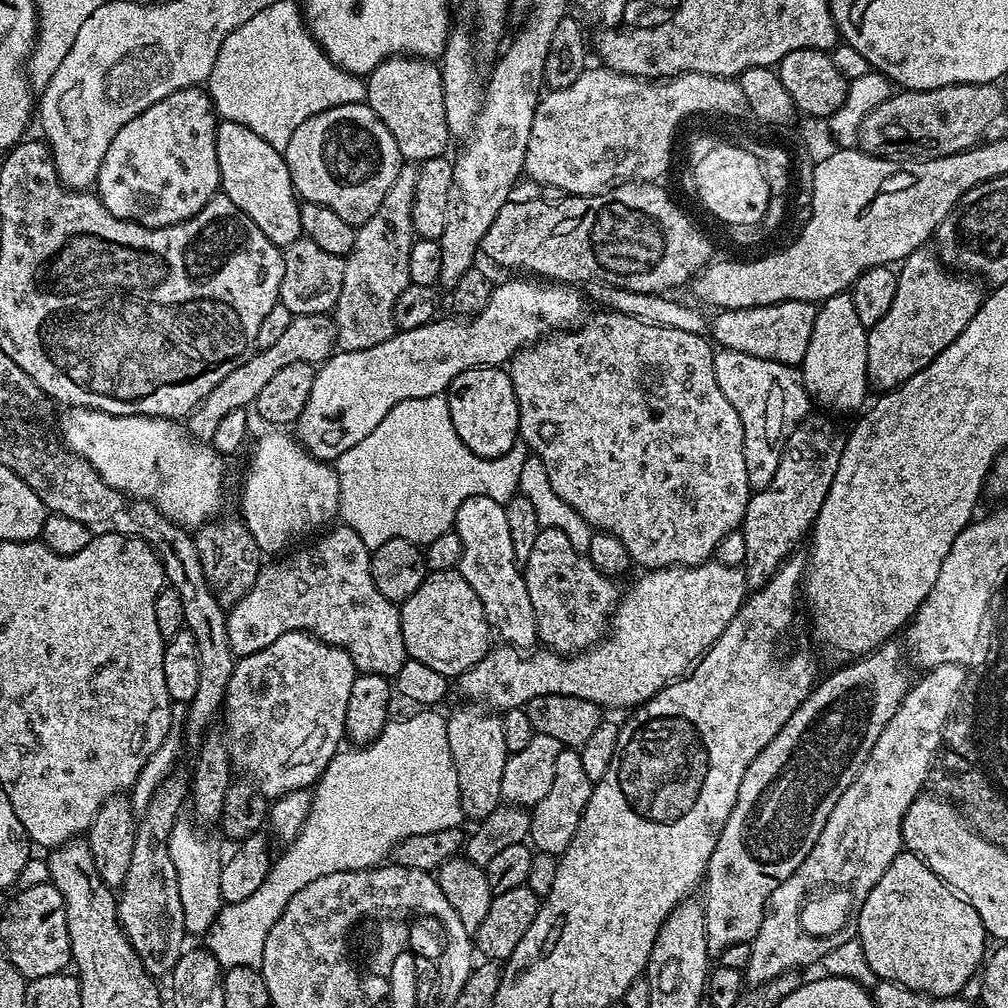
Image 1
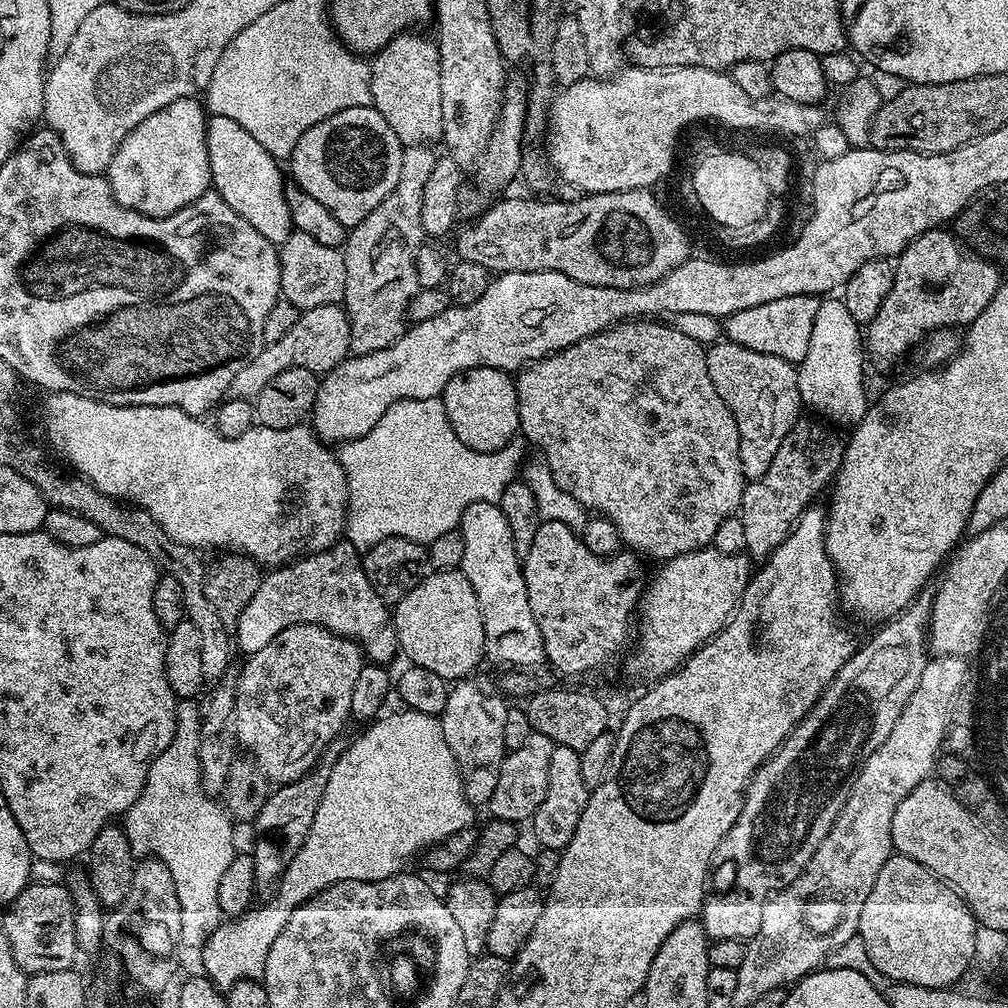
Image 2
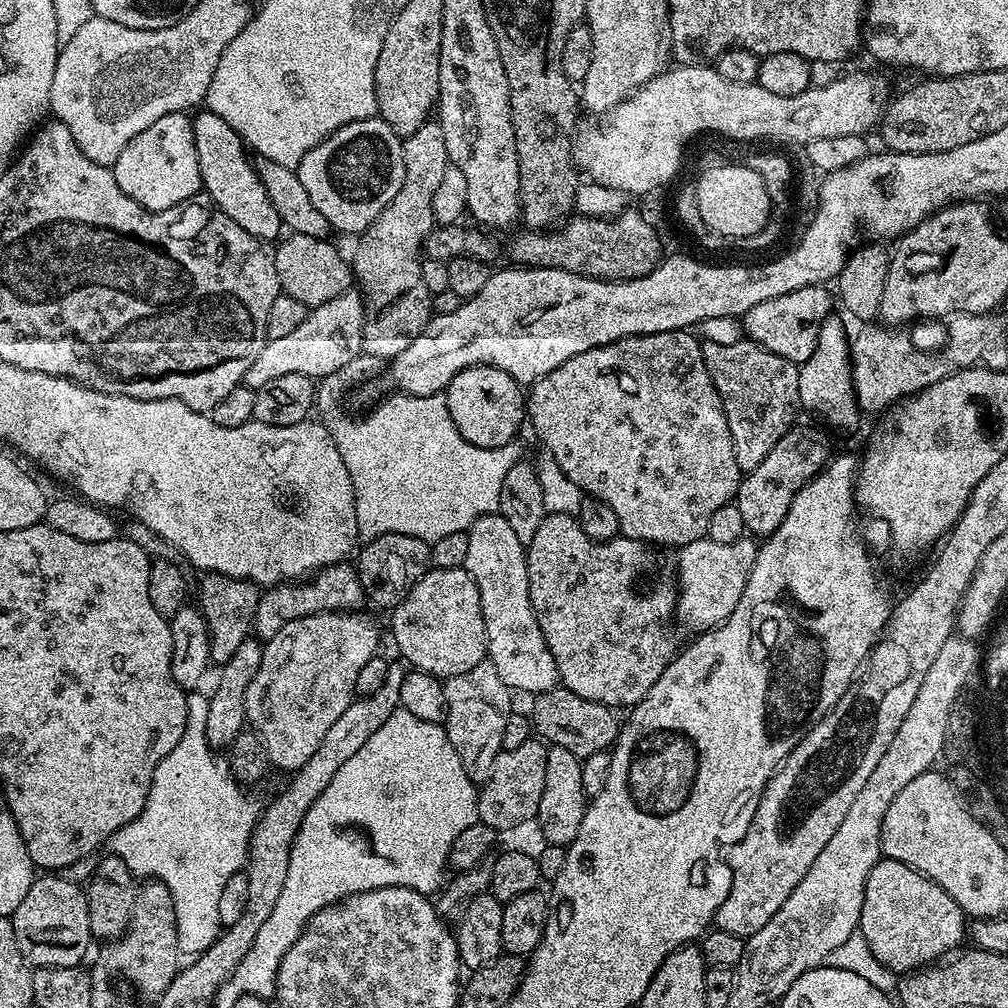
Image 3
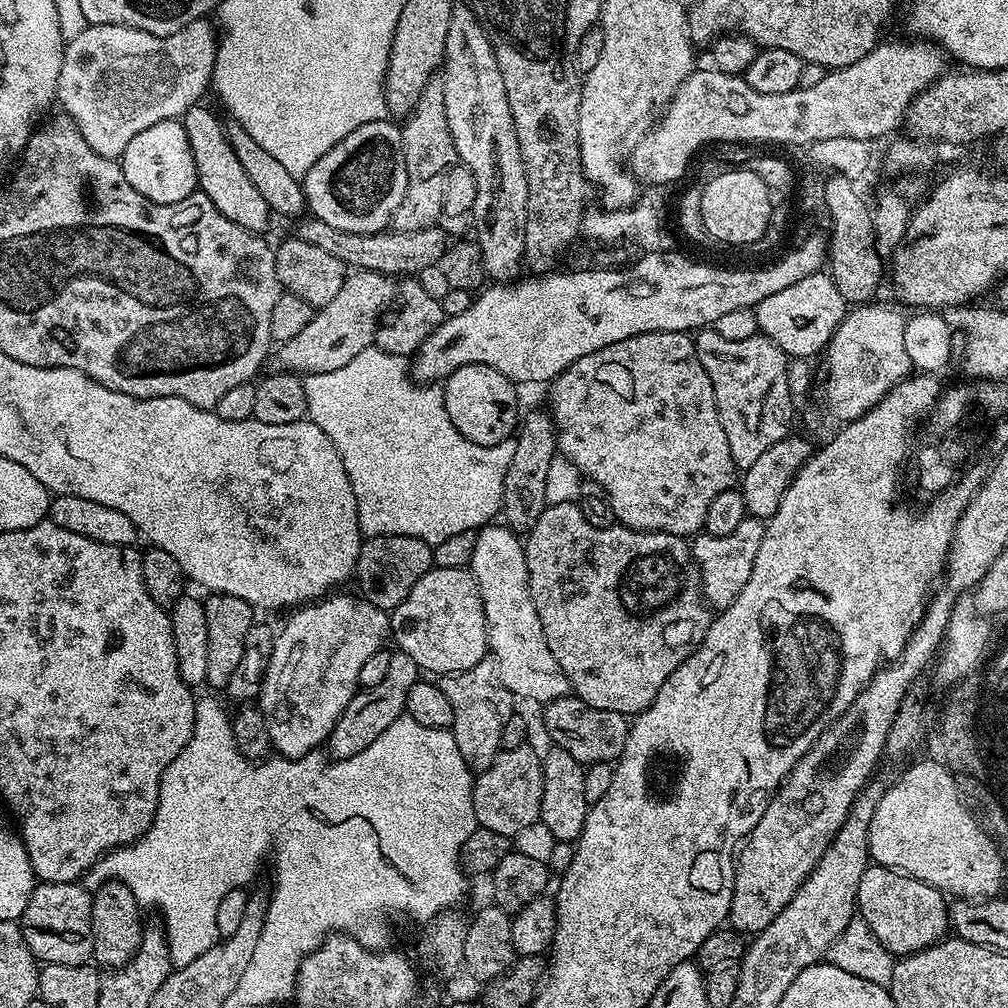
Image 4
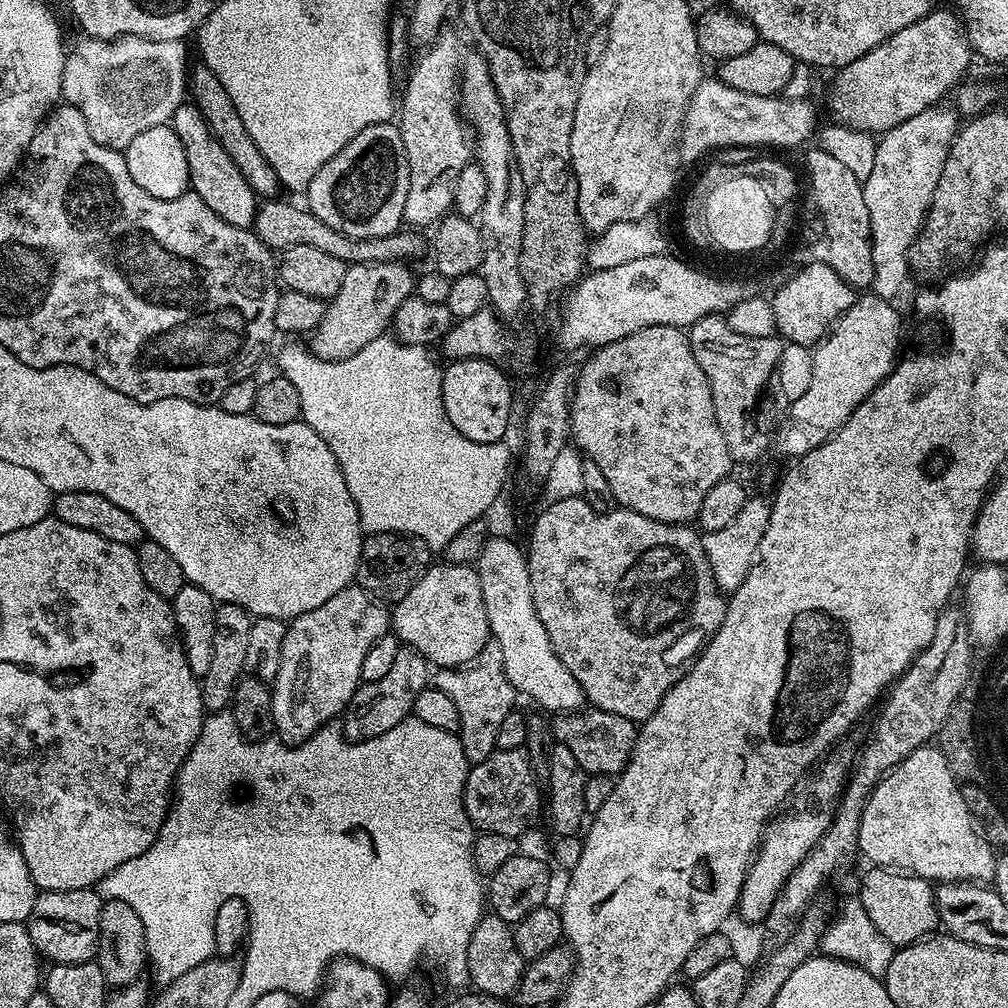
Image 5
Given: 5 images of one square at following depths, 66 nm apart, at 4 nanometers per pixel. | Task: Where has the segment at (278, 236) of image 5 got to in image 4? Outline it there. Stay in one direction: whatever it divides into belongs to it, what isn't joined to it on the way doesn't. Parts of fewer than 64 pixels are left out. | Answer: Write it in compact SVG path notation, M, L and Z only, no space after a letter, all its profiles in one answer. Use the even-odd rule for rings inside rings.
M304 218L297 224L300 225L294 232L295 239L310 242L313 246L319 246L321 250L327 250L334 258L338 258L338 262L342 262L349 269L384 272L393 278L399 277L399 272L418 274L426 270L426 266L439 264L442 254L448 249L450 243L450 236L447 236L442 230L443 227L440 226L409 232L385 230L363 236L350 234L346 230L334 230L334 226L329 226L326 222L315 218Z

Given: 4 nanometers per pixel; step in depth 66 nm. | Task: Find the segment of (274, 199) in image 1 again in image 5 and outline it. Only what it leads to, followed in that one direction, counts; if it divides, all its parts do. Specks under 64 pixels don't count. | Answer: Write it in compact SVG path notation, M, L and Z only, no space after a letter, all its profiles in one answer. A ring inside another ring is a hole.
M191 102L180 104L172 116L170 127L176 131L178 138L182 138L182 150L186 150L188 183L191 191L196 192L198 198L202 198L202 202L206 202L206 206L210 206L210 210L214 210L214 214L218 214L218 218L222 218L222 222L230 222L230 226L251 229L256 222L258 207L256 191L248 185L246 178L242 178L238 166L234 166L234 162L230 162L226 150L222 150L222 146L218 146L214 134L210 134L210 126L206 126L206 118L202 118L202 114L196 109L195 104Z

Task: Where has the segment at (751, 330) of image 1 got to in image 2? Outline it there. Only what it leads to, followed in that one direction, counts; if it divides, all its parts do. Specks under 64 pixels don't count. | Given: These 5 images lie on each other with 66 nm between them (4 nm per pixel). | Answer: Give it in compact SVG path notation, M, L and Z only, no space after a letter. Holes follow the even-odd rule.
M794 294L790 298L774 298L774 302L762 302L762 306L750 306L750 310L738 310L723 317L723 335L738 346L746 346L746 350L774 354L774 358L798 365L806 358L821 301L820 296Z

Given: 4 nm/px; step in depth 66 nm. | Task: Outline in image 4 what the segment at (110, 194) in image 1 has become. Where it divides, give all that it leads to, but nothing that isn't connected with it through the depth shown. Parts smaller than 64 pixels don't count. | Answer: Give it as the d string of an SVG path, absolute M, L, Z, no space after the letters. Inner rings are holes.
M179 119L154 122L154 126L142 130L142 134L135 136L130 142L130 146L126 146L124 153L118 157L118 163L126 182L130 182L130 186L134 186L134 190L138 190L138 194L142 194L142 198L155 204L182 202L182 198L197 191L194 154L190 150L190 138L186 138L186 130Z

